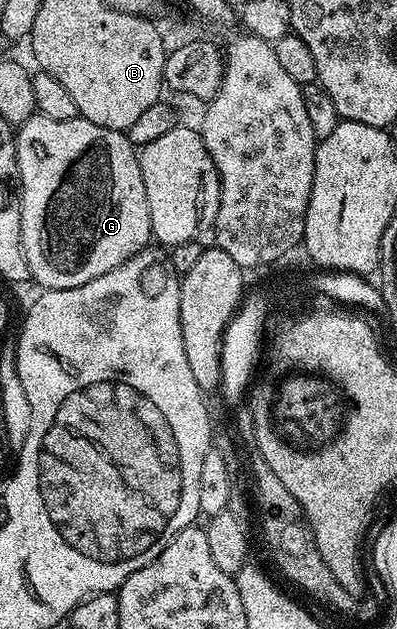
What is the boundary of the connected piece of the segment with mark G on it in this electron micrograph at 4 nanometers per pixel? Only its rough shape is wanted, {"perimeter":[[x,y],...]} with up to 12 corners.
{"perimeter":[[19,125],[20,241],[41,289],[149,247],[137,145]]}

